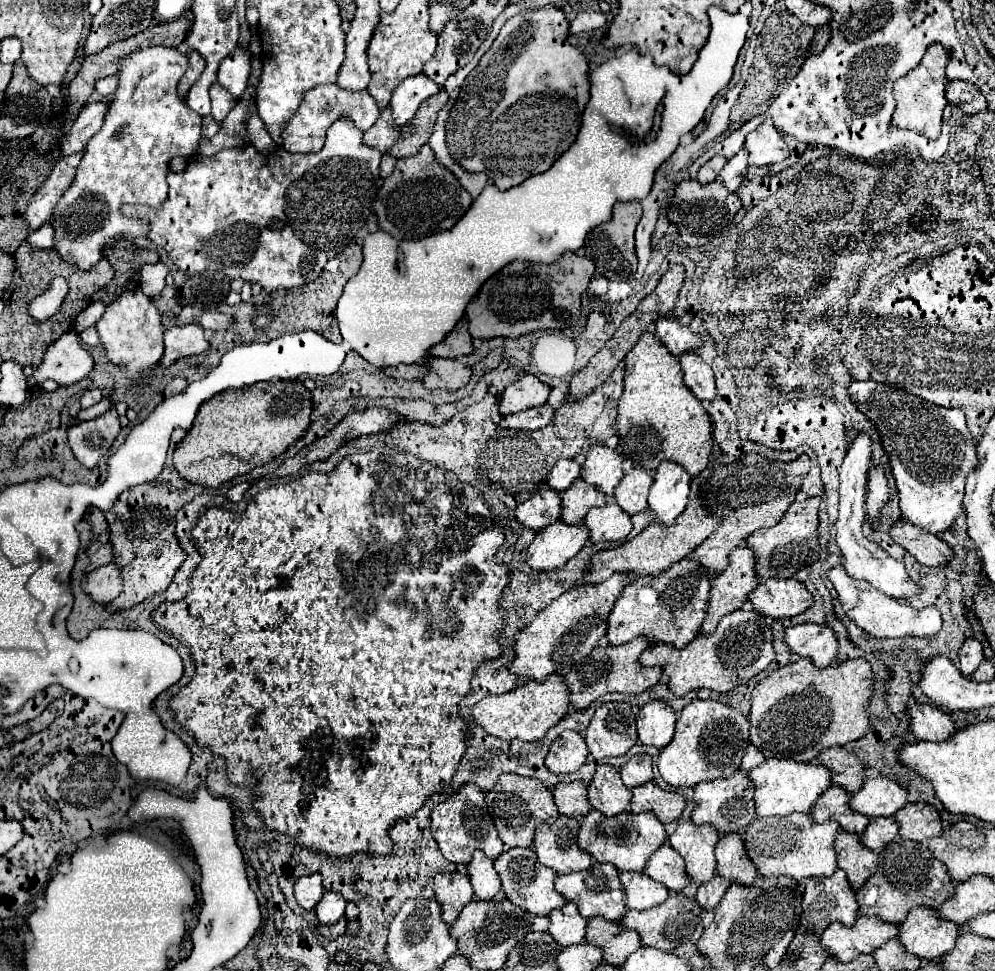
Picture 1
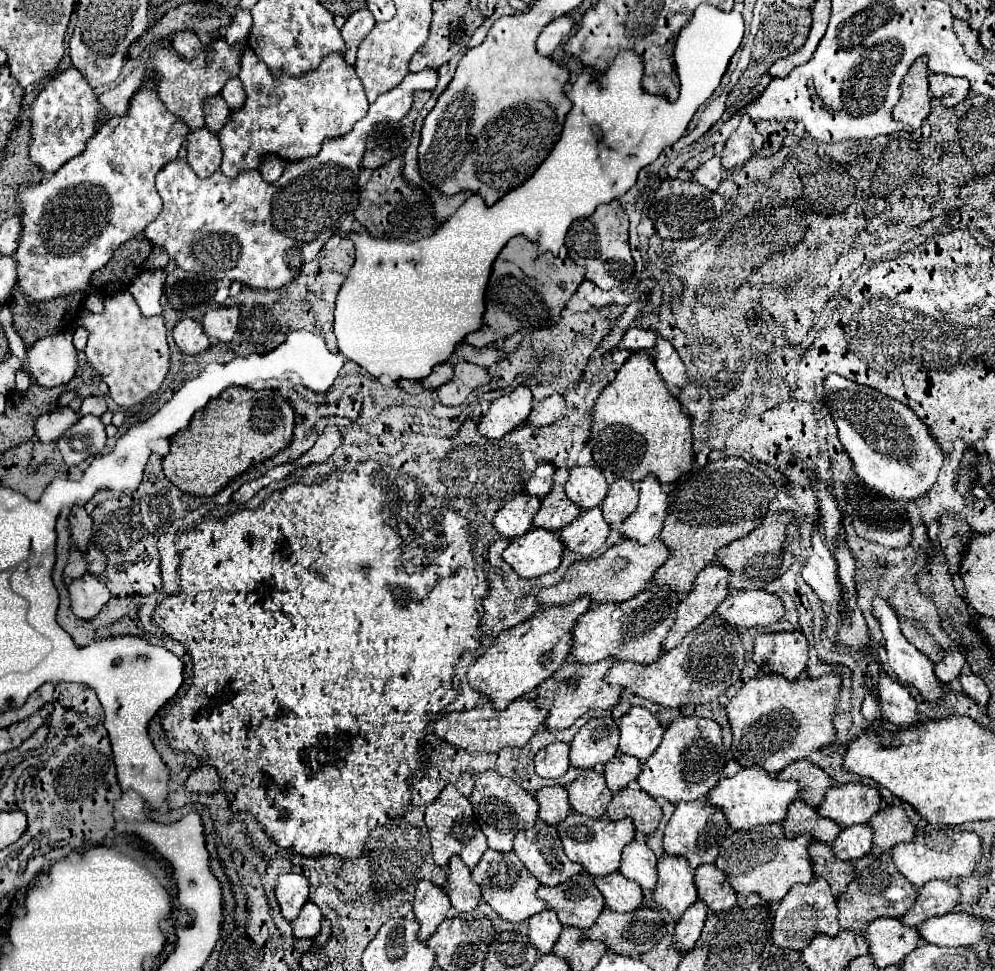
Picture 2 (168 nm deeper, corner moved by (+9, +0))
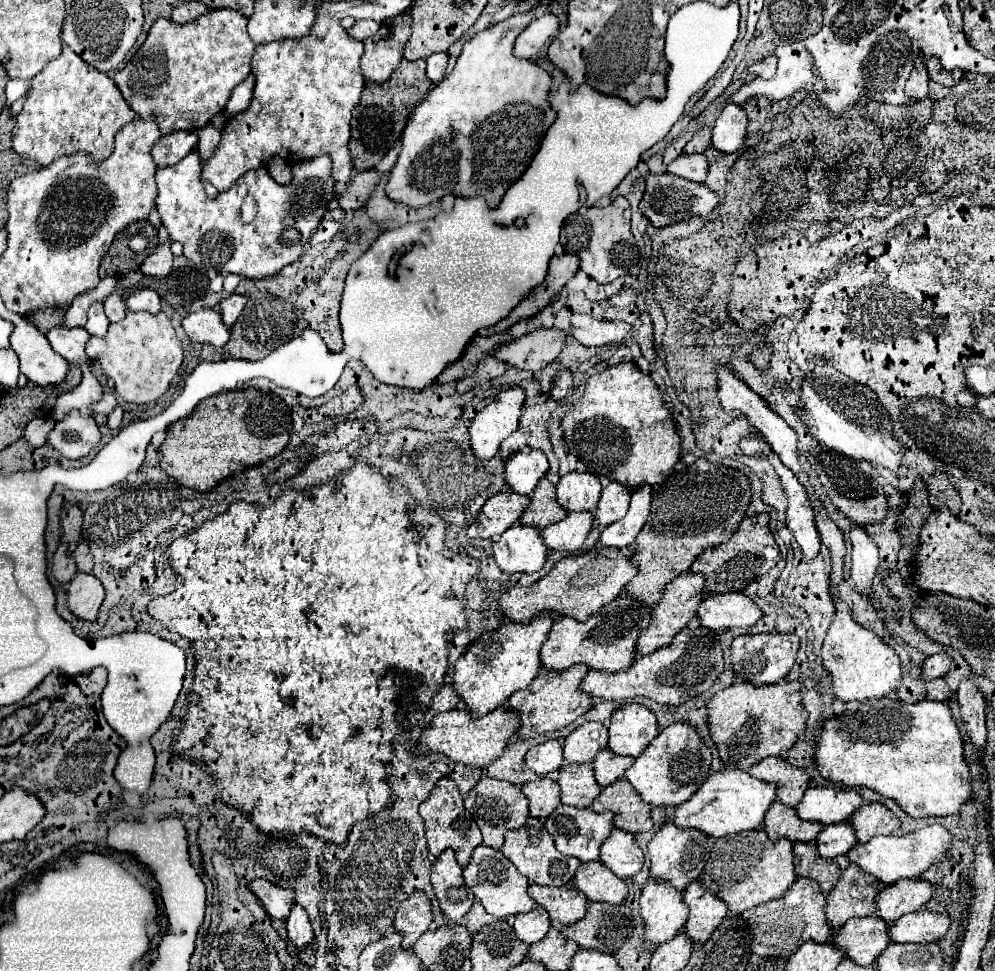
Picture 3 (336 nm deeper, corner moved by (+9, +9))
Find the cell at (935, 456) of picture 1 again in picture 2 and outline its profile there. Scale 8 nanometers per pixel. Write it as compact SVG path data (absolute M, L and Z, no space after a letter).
M858 385L858 421L834 421L840 445L848 453L854 473L868 487L892 499L916 501L934 485L942 467L942 451L912 409L882 393L876 403L876 397L878 393L870 387Z

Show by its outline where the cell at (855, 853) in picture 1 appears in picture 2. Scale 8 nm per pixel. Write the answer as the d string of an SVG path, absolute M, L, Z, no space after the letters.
M812 841L808 853L810 853L810 863L814 869L814 875L826 879L832 895L838 897L846 889L846 885L852 881L852 877L854 877L852 867L854 865L848 861L834 859L830 845L820 843L820 841Z

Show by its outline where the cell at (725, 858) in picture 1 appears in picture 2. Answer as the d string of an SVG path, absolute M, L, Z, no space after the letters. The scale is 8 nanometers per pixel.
M700 865L694 871L698 899L714 913L728 913L736 905L736 895L716 865Z

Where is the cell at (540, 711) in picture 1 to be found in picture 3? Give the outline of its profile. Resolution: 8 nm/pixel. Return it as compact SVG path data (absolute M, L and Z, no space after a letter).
M454 708L450 712L438 714L422 732L420 742L416 746L416 752L440 752L450 756L458 764L466 766L486 766L494 758L502 754L502 750L508 746L510 738L518 732L518 712L510 712L510 708L496 708L490 714L482 718L472 718L468 708Z

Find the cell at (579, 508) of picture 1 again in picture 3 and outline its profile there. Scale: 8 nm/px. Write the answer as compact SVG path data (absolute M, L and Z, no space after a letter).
M542 478L532 492L530 504L524 510L520 524L526 526L536 526L536 528L546 528L554 522L560 522L568 512L558 504L556 498L556 486L548 482L548 478Z

